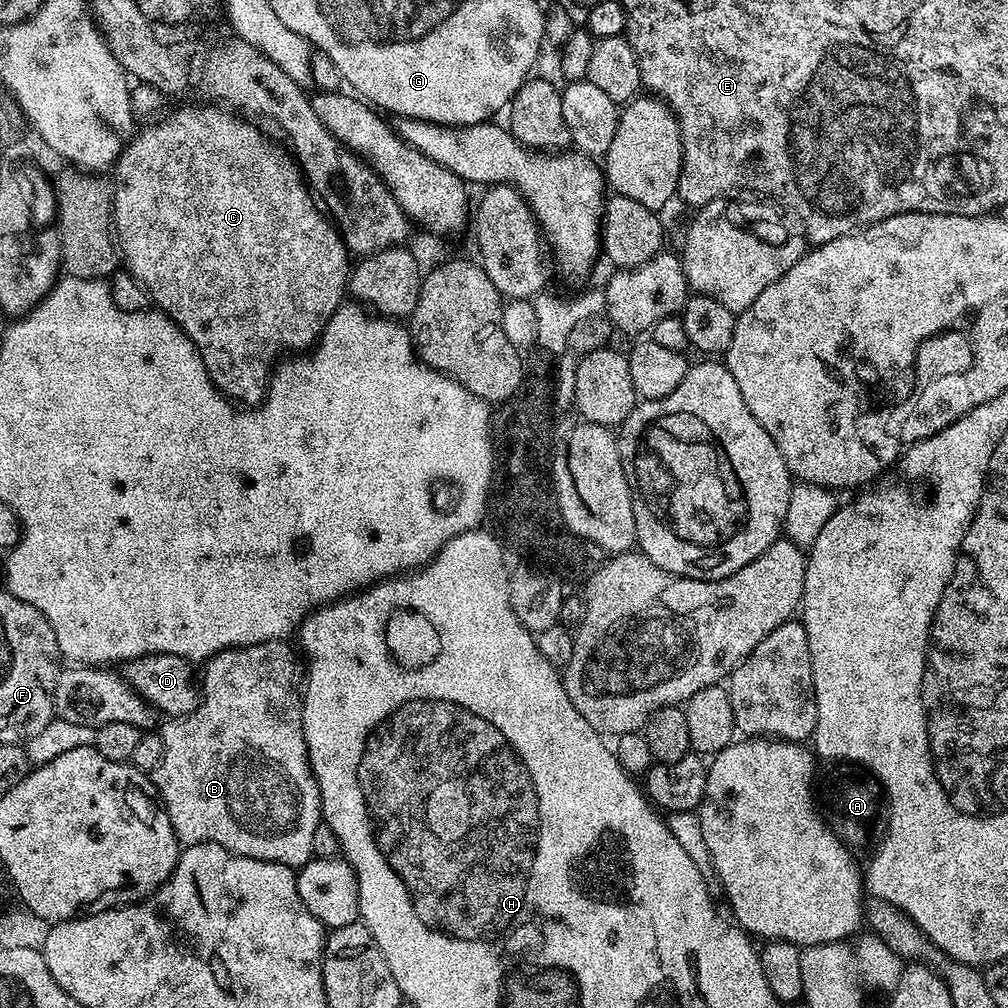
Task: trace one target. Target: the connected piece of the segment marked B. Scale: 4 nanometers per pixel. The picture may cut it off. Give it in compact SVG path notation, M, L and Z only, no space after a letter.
M287 639L282 640L267 640L261 644L251 644L245 648L228 648L225 652L220 652L217 656L211 656L209 660L203 665L204 668L204 680L202 676L202 691L200 693L200 704L197 706L189 716L181 716L179 718L168 718L163 721L162 727L159 729L159 736L162 740L161 762L157 765L154 771L154 783L156 785L156 795L161 804L164 805L164 812L170 818L170 822L174 826L174 834L181 845L187 846L189 844L217 844L222 846L226 850L230 850L234 854L239 856L245 856L246 858L254 858L255 860L278 860L284 864L287 868L293 870L299 870L313 859L312 847L314 846L314 830L318 830L318 826L322 823L322 817L320 814L320 791L318 790L318 782L314 778L312 773L312 767L308 761L308 751L306 750L306 738L304 737L304 723L302 722L302 714L304 713L304 705L302 703L302 672L296 669L296 656L298 660L298 652L288 645Z

